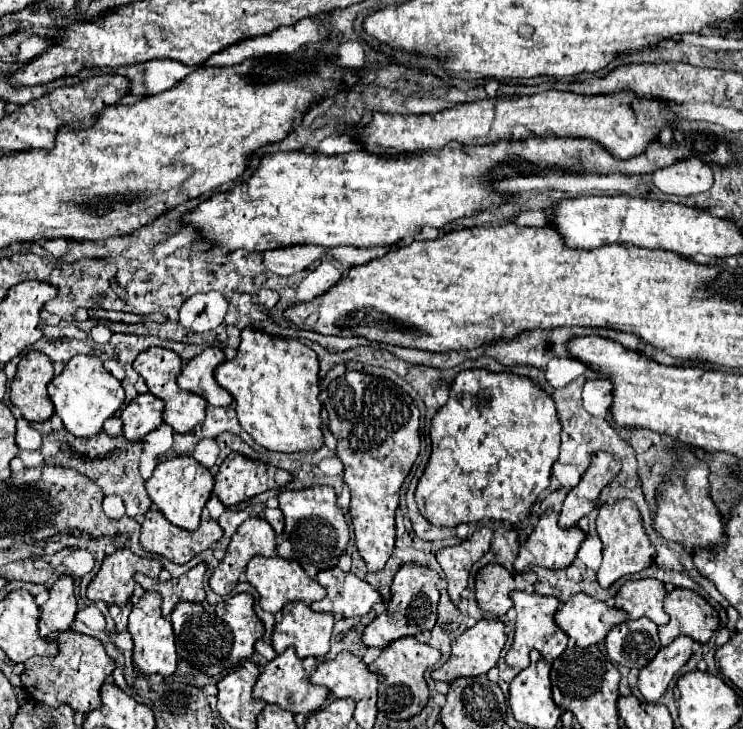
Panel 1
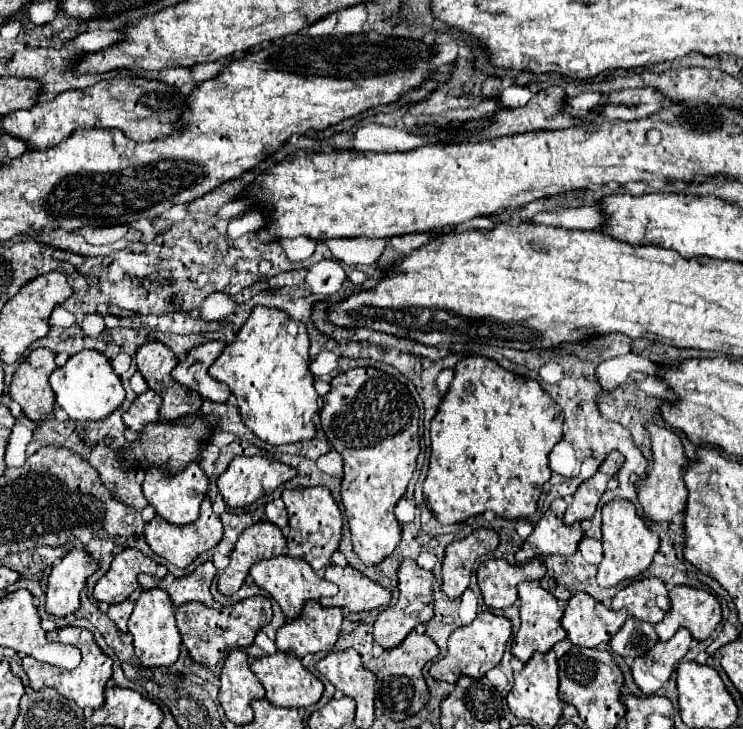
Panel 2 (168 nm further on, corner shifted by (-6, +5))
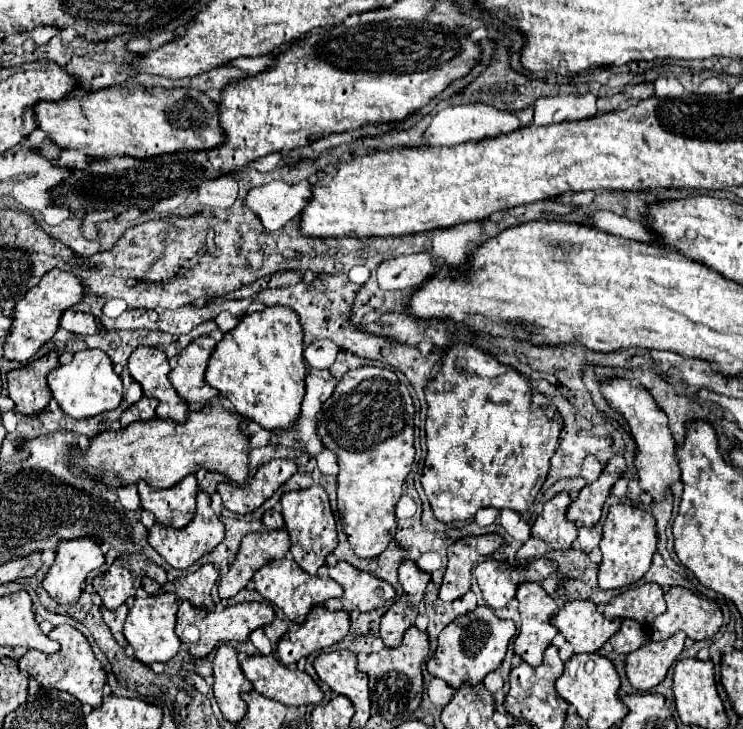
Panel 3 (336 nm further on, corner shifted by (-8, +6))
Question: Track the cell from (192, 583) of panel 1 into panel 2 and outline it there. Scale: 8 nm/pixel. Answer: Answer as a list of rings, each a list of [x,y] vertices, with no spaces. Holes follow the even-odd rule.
[[[207,561],[207,563],[201,563],[193,573],[179,577],[171,583],[165,583],[163,579],[155,579],[151,575],[139,575],[139,585],[143,589],[155,589],[155,587],[165,589],[175,607],[179,607],[187,601],[199,601],[199,603],[211,607],[213,597],[211,597],[209,587],[211,587],[215,573],[217,573],[215,565],[211,561]]]

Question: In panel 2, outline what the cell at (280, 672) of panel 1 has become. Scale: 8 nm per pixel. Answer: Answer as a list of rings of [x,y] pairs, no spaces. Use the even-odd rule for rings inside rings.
[[[277,651],[275,655],[265,655],[265,657],[257,659],[251,665],[251,671],[261,681],[263,689],[265,689],[265,697],[273,705],[301,709],[301,707],[315,705],[321,699],[321,695],[323,695],[323,683],[301,665],[301,659],[295,657],[295,653],[281,653],[281,651]]]

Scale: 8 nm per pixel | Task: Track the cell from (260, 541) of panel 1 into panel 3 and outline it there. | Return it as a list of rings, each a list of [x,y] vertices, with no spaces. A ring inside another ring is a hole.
[[[271,530],[271,532],[253,532],[247,534],[241,542],[241,548],[229,568],[229,572],[219,582],[219,596],[233,598],[241,592],[253,574],[271,560],[283,558],[291,548],[291,540],[287,530]]]

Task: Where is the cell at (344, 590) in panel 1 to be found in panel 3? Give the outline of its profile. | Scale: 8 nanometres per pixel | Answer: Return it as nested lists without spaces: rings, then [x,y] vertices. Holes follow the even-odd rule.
[[[337,562],[329,568],[329,574],[343,588],[341,598],[325,602],[325,608],[329,610],[371,612],[385,606],[395,596],[395,588],[389,582],[357,570],[349,562]]]

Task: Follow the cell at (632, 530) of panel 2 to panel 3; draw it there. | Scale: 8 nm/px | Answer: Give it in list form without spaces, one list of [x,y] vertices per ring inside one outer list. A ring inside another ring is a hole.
[[[627,504],[611,506],[607,520],[603,524],[603,538],[601,538],[603,560],[599,564],[599,586],[603,590],[617,590],[637,584],[647,574],[655,550],[657,550],[657,532],[653,514]]]

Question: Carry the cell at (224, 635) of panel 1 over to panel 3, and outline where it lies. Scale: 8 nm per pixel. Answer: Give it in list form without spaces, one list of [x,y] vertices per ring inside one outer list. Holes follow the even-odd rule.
[[[183,600],[179,606],[179,612],[177,612],[175,632],[177,632],[179,640],[187,644],[187,650],[191,656],[203,658],[219,644],[249,640],[249,634],[255,628],[261,628],[261,626],[273,622],[273,618],[275,618],[275,612],[273,612],[271,604],[267,604],[267,602],[243,602],[243,604],[227,606],[221,612],[205,612],[201,608],[195,608],[193,604],[189,604],[189,600]]]

